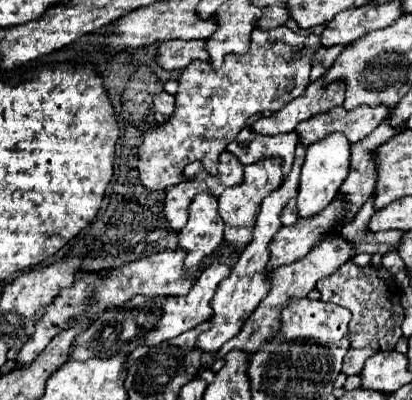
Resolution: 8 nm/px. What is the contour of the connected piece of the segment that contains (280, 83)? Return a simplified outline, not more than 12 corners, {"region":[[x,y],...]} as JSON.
{"region":[[255,29],[245,55],[183,69],[145,133],[139,181],[167,189],[255,113],[299,97],[319,35]]}

